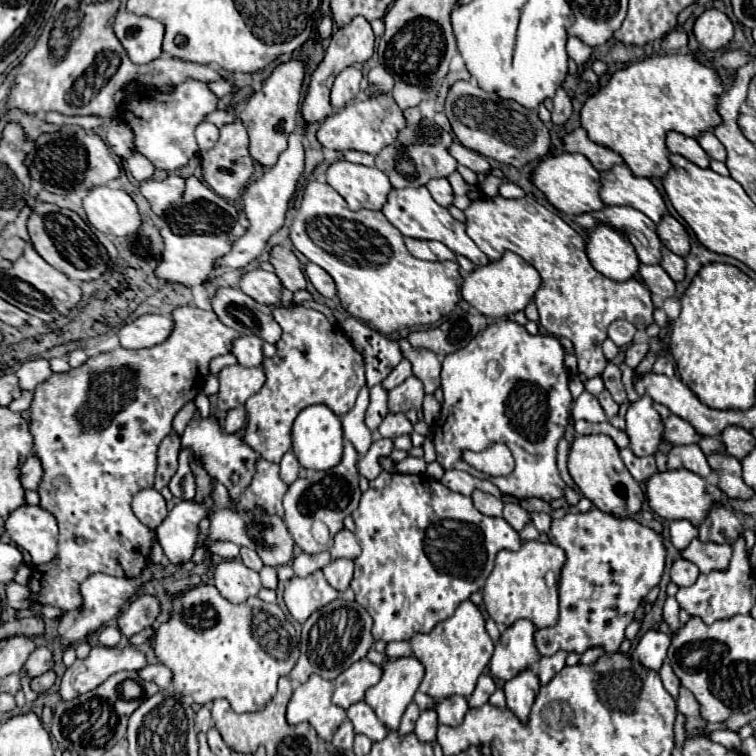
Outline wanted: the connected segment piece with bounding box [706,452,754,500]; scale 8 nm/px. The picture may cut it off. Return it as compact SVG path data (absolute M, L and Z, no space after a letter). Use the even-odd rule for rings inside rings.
M714 452L706 456L708 464L712 470L716 470L718 476L718 488L728 496L728 498L744 498L748 500L754 490L742 480L742 464L724 454L724 452Z

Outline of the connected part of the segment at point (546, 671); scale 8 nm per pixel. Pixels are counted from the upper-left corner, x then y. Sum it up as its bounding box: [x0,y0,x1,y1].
[538,652,566,686]

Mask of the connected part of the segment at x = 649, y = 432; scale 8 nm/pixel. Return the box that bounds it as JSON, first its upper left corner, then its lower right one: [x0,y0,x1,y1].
[626,396,664,456]

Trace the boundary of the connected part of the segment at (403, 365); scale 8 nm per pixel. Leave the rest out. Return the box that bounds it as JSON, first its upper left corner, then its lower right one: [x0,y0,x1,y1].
[382,358,412,390]

